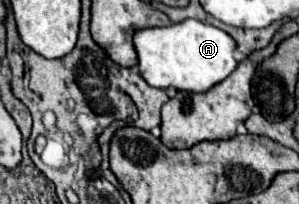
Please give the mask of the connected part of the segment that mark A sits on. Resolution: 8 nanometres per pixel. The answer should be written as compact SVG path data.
M185 19L167 27L139 29L133 35L133 45L139 59L139 73L151 87L173 87L177 91L203 93L215 83L223 81L237 67L237 47L233 39L225 31L201 23L199 19Z

